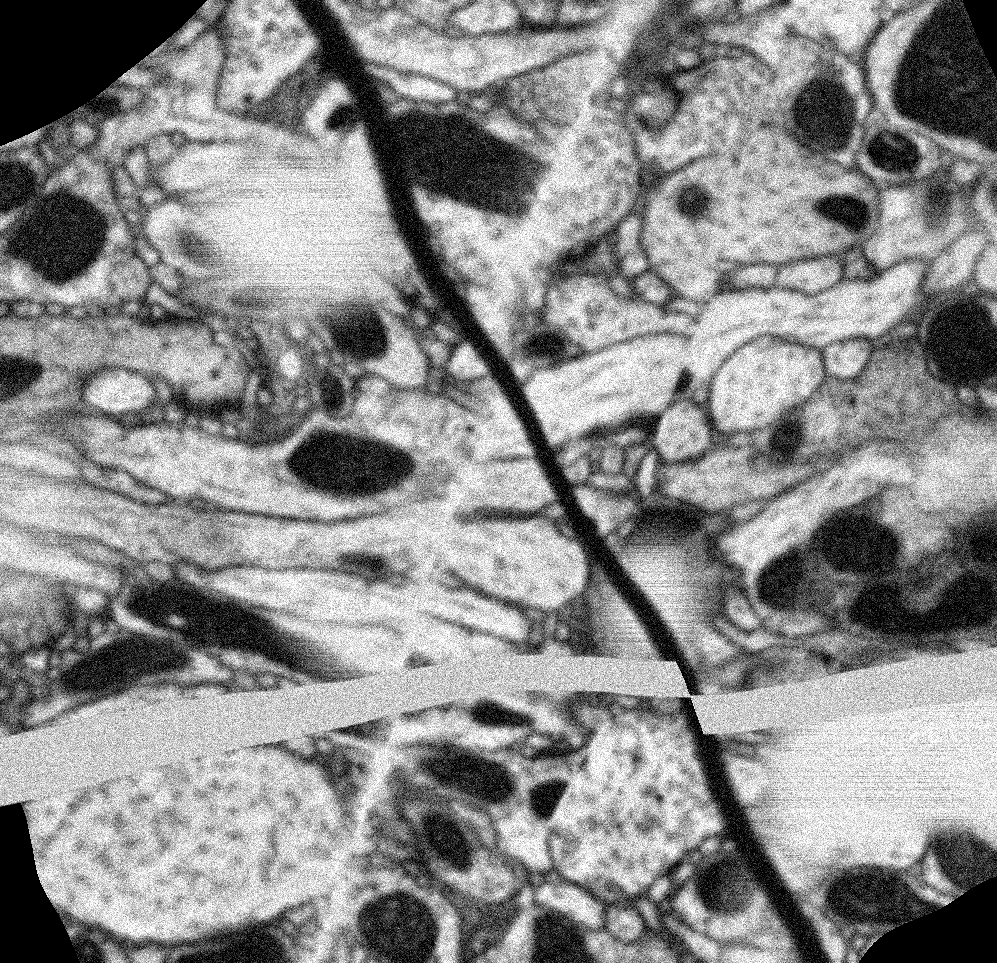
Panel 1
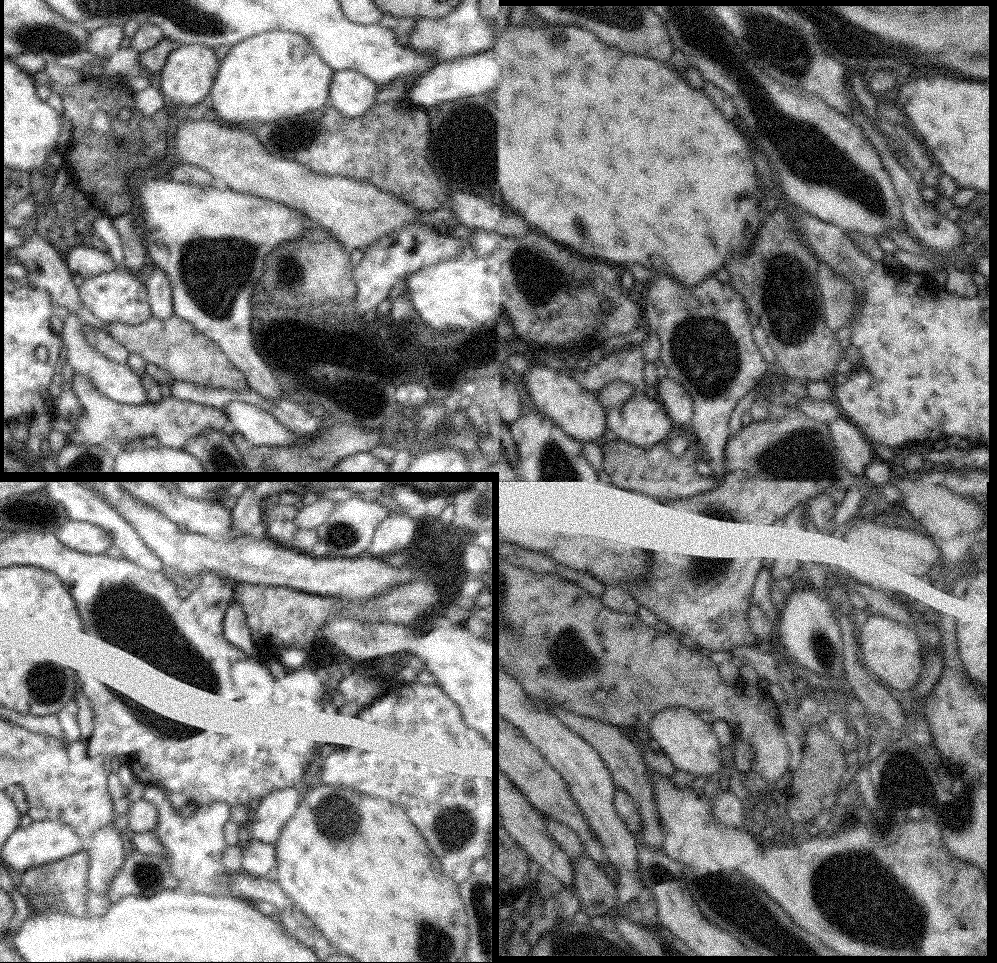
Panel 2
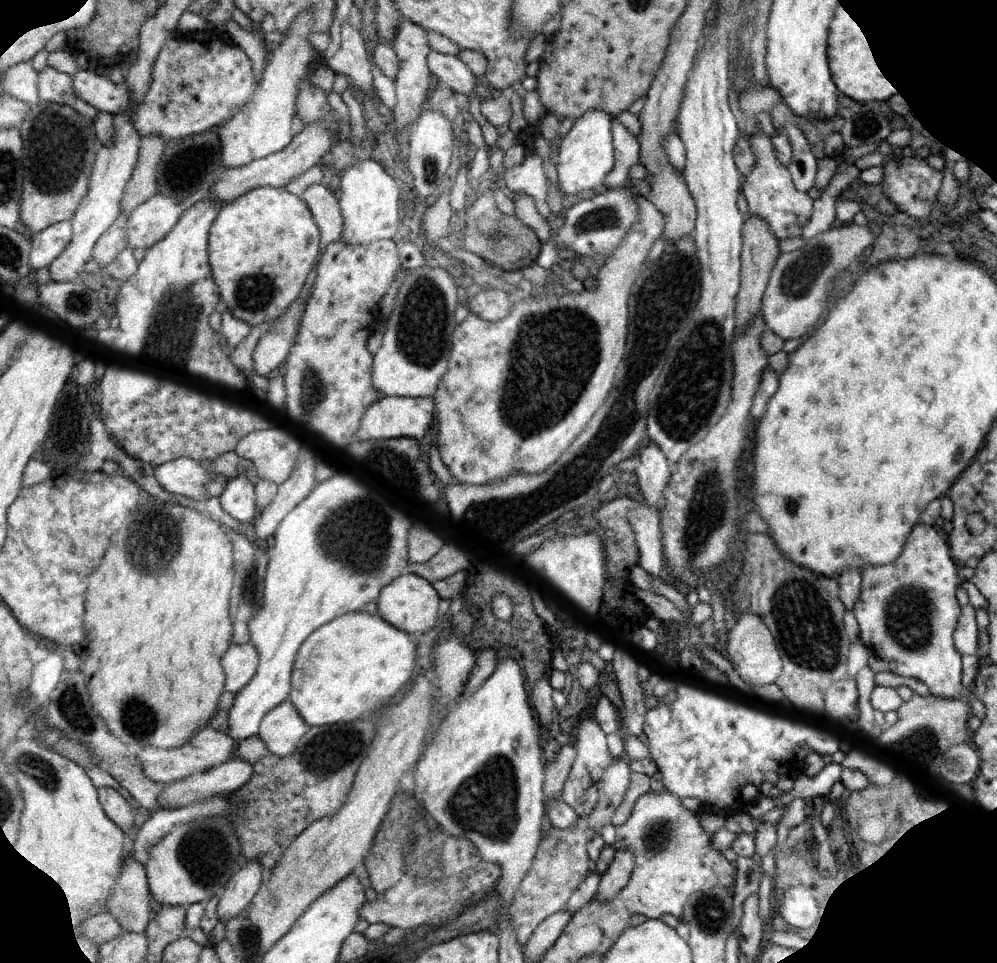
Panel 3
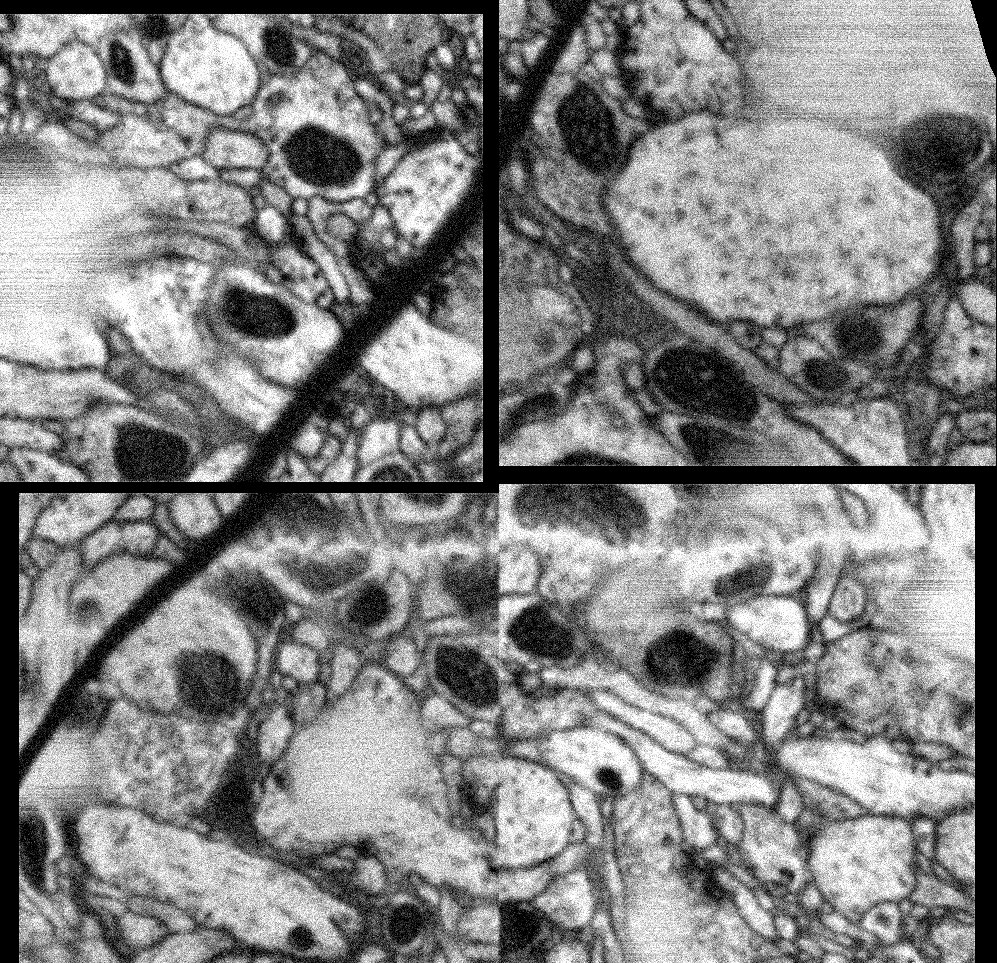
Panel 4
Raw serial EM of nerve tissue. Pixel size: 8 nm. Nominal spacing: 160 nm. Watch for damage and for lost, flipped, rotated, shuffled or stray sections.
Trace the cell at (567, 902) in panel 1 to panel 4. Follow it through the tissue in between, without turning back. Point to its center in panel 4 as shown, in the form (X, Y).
(509, 9)

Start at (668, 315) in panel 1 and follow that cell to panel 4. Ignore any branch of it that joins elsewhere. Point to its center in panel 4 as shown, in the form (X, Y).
(344, 664)

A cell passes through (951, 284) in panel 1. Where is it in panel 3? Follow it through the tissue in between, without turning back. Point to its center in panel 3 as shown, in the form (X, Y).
(227, 778)

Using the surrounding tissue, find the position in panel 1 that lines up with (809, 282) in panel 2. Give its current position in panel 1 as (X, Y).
(463, 812)

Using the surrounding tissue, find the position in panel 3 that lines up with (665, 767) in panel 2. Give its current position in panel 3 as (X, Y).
(626, 144)

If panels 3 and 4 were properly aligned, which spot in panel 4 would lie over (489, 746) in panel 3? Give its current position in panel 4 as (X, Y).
(278, 345)

